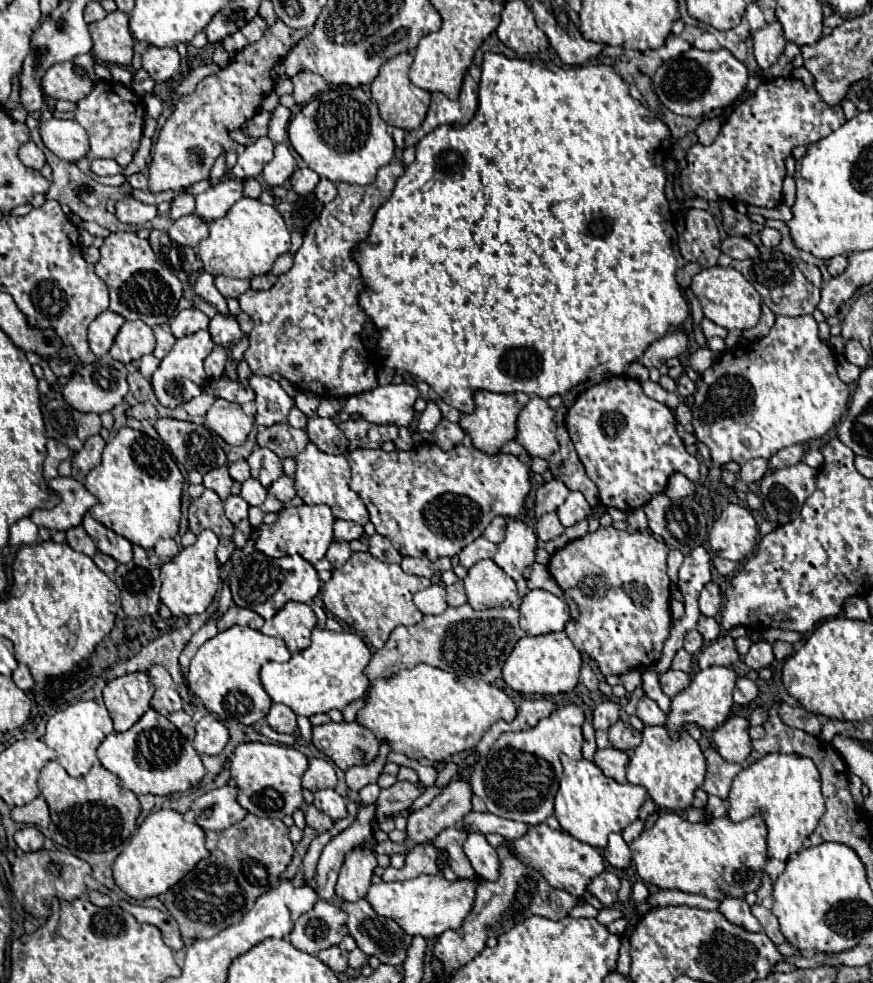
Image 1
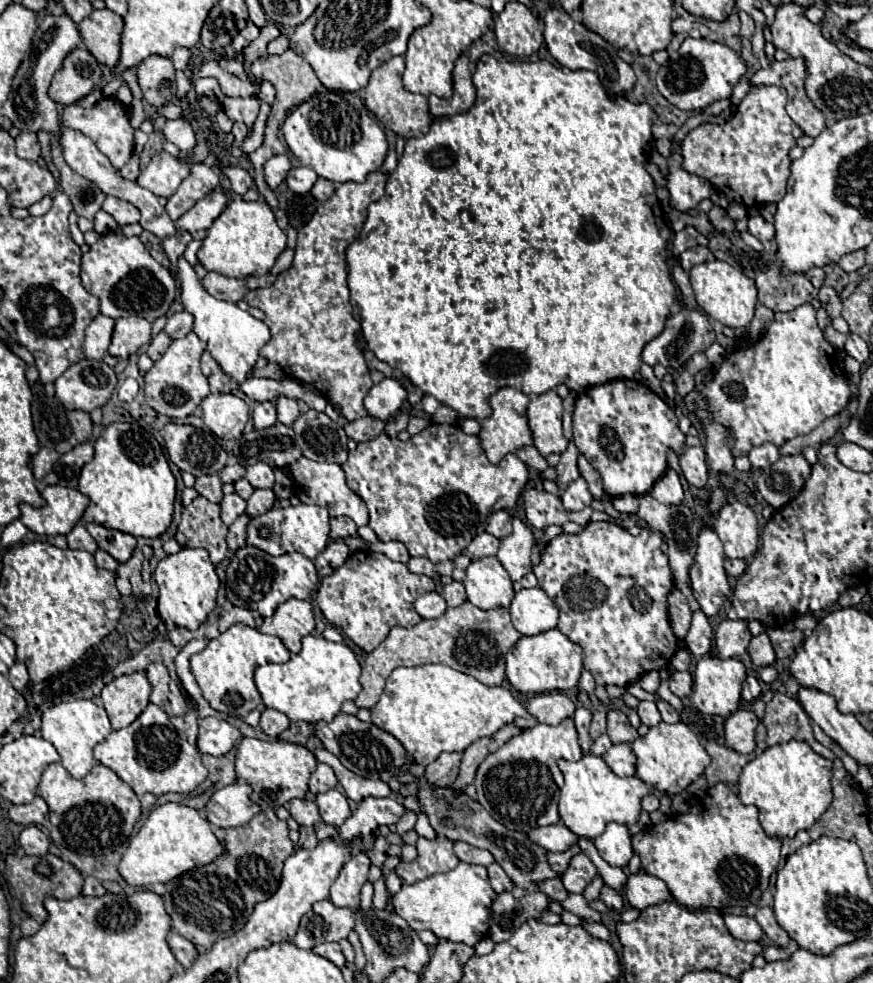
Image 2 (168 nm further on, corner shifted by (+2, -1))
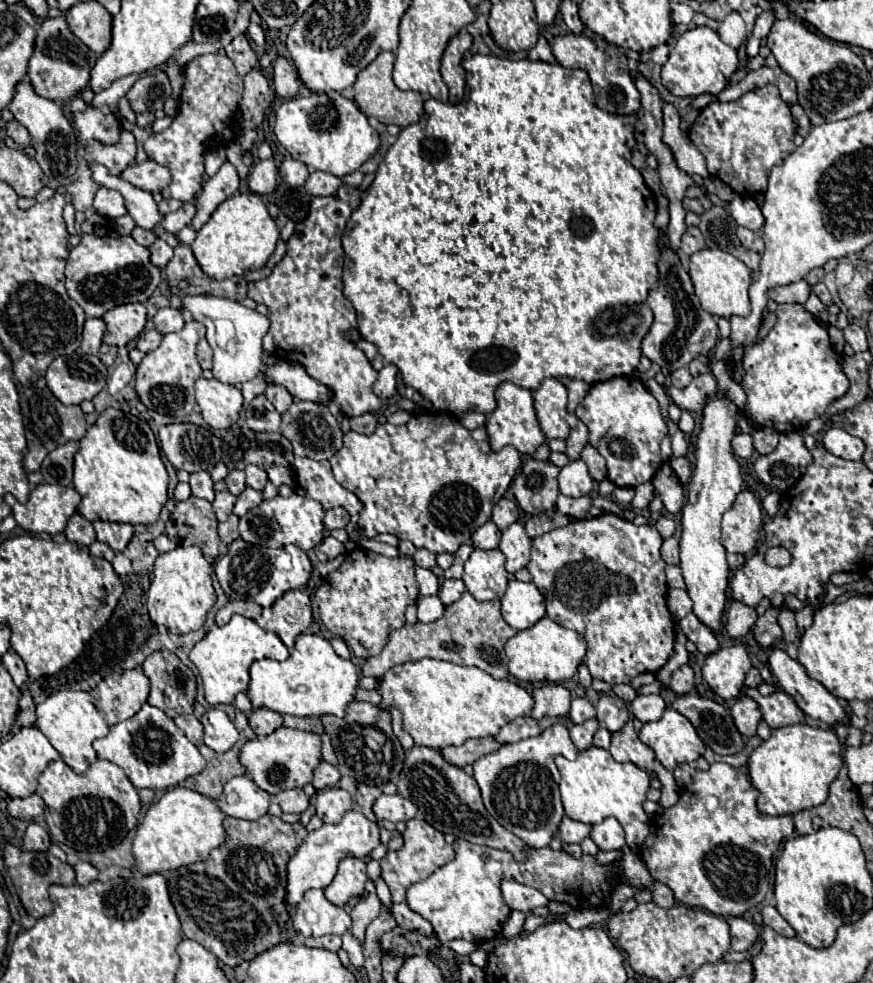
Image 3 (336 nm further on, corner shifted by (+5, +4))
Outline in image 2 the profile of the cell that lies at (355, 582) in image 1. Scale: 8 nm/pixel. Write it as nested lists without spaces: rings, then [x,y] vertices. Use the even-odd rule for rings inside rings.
[[[354,552],[344,566],[334,568],[332,576],[322,578],[316,604],[332,626],[342,630],[364,652],[372,652],[388,636],[390,628],[412,628],[422,620],[414,610],[414,600],[432,590],[432,578],[410,572],[402,562],[394,562],[384,554]]]

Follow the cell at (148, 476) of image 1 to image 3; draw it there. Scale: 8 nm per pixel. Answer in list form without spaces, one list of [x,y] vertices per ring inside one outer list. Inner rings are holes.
[[[105,409],[97,423],[87,429],[87,435],[79,441],[79,453],[75,455],[75,479],[73,485],[81,495],[79,513],[89,521],[115,521],[129,525],[153,525],[167,501],[167,469],[161,461],[159,447],[149,425],[119,409]]]

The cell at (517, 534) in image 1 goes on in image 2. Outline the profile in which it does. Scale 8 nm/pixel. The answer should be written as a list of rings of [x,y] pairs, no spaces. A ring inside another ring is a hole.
[[[514,518],[514,530],[510,536],[502,540],[496,554],[496,558],[502,562],[512,580],[520,580],[524,574],[532,570],[530,564],[532,544],[534,544],[532,530],[520,518]]]

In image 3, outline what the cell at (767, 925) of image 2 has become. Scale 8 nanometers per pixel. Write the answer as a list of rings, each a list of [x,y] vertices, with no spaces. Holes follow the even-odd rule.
[[[765,905],[761,909],[761,915],[763,915],[763,923],[767,927],[771,927],[773,931],[777,931],[779,935],[783,935],[783,937],[795,937],[793,927],[779,915],[779,911],[773,905]]]

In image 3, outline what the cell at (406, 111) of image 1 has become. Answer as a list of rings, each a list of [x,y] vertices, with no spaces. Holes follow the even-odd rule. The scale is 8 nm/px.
[[[383,51],[371,65],[367,65],[357,75],[357,81],[353,85],[355,103],[359,105],[359,109],[367,117],[375,117],[385,125],[399,123],[397,127],[403,129],[403,127],[407,127],[411,123],[417,123],[423,117],[423,99],[421,99],[421,93],[417,93],[417,91],[401,91],[401,89],[397,89],[397,85],[393,83],[393,77],[391,77],[393,63],[395,63],[395,53]]]

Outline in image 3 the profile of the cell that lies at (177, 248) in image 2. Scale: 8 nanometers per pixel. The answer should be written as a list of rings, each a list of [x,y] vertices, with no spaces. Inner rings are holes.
[[[157,239],[151,247],[151,261],[159,267],[159,269],[165,269],[165,265],[171,261],[173,257],[173,249],[163,241],[163,239]]]

